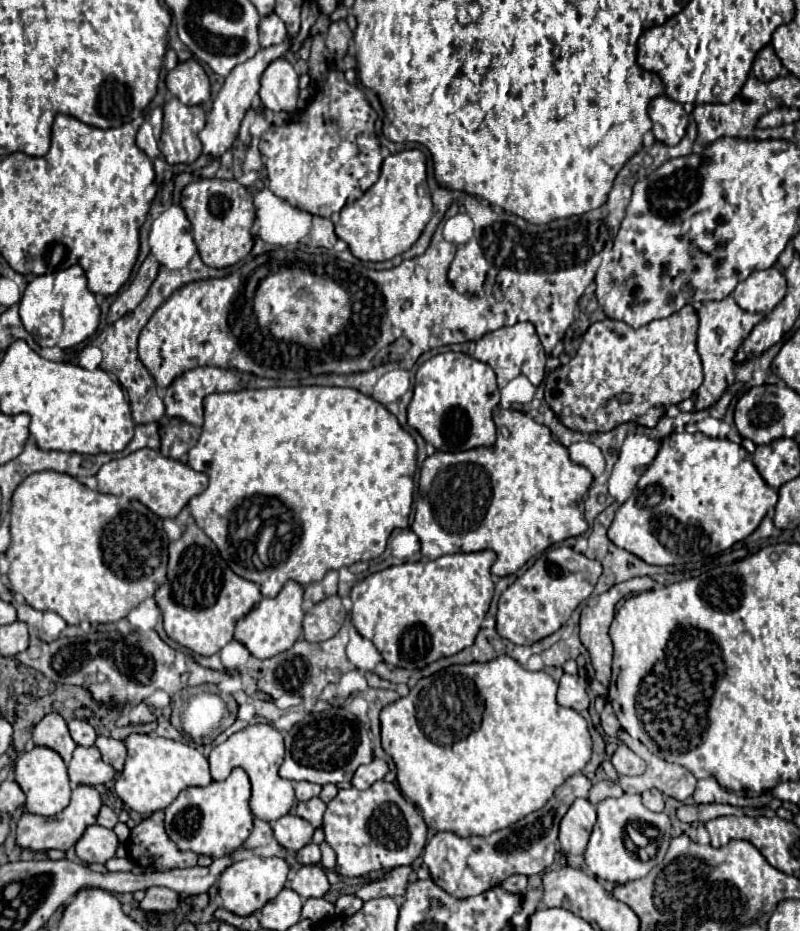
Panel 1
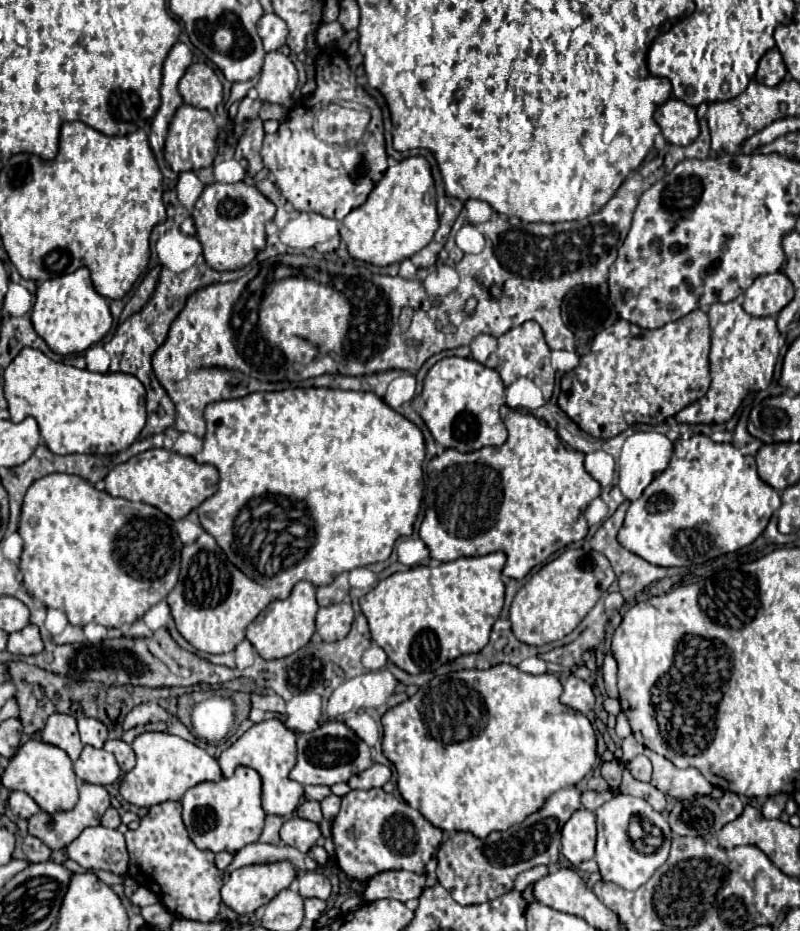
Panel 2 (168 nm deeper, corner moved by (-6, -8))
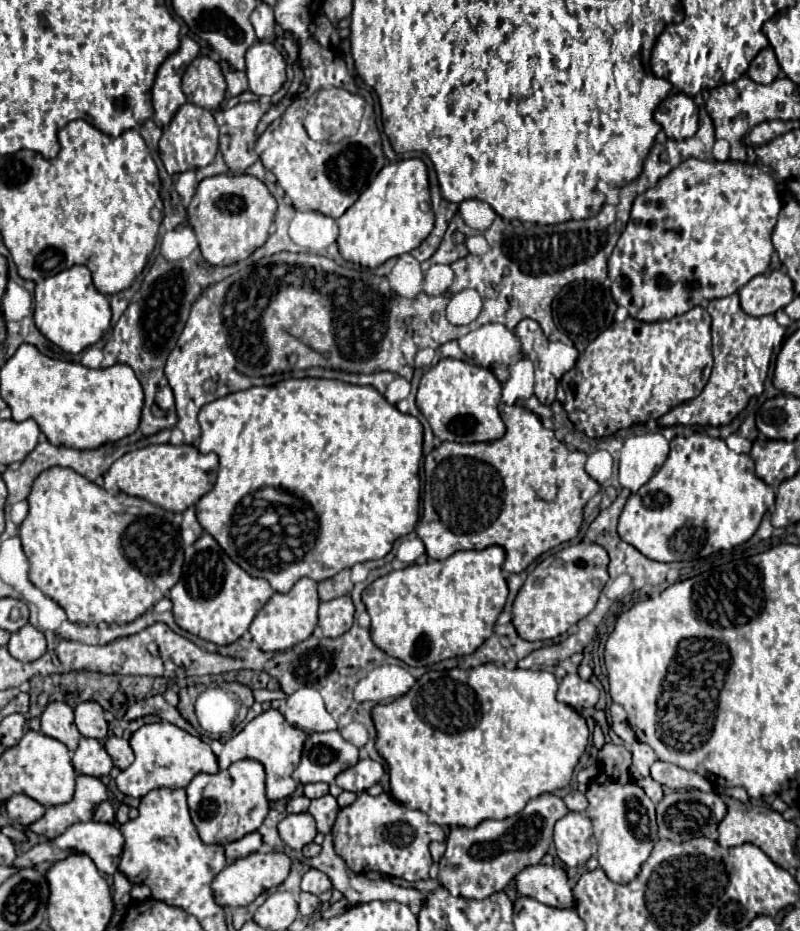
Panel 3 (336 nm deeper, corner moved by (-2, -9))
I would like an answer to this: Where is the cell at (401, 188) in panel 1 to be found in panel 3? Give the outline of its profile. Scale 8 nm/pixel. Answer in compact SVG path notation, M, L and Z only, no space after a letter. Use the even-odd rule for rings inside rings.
M419 158L389 163L359 196L359 200L337 218L339 254L363 268L377 268L385 260L415 250L433 230L433 210L425 162Z

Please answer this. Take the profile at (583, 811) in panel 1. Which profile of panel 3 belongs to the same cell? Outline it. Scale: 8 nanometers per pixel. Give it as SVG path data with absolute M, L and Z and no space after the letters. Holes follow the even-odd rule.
M569 812L555 824L553 842L557 856L567 866L583 866L595 852L597 840L593 836L591 820L583 812Z

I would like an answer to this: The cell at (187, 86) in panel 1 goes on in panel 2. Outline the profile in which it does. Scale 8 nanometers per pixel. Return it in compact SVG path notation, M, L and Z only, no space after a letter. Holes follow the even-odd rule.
M193 63L179 81L179 93L191 107L207 109L215 113L223 99L223 87L215 71L205 63Z

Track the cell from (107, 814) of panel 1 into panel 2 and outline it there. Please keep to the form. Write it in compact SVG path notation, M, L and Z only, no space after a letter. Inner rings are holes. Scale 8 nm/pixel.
M109 807L109 809L105 811L103 819L101 819L101 825L103 825L103 827L109 827L109 829L117 829L117 827L121 825L121 819L119 819L119 813L117 813L117 809Z

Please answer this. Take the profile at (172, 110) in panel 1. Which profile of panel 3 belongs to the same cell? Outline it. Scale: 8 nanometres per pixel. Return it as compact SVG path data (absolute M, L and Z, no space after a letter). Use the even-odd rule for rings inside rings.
M183 104L173 116L171 124L163 128L163 136L159 140L159 154L169 174L181 174L187 170L197 170L213 162L219 146L219 128L209 110L199 108L195 104Z

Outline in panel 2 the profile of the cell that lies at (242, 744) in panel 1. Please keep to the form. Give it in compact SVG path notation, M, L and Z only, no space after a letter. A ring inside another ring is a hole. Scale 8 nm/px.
M269 719L253 725L249 731L245 731L227 751L219 755L219 767L225 777L231 777L237 767L251 767L261 775L263 781L263 795L261 803L267 815L279 815L279 817L289 817L295 813L295 809L301 803L303 797L303 787L297 781L289 779L289 771L295 765L295 733L289 731L281 721Z

